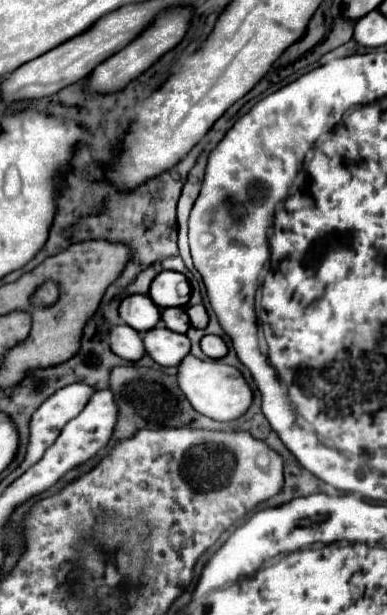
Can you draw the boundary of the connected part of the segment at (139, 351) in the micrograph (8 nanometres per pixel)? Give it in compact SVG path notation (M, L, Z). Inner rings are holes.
M117 325L111 331L111 349L113 353L117 353L119 357L123 357L125 361L139 361L143 359L147 353L143 349L143 339L141 335L131 329L129 325Z

